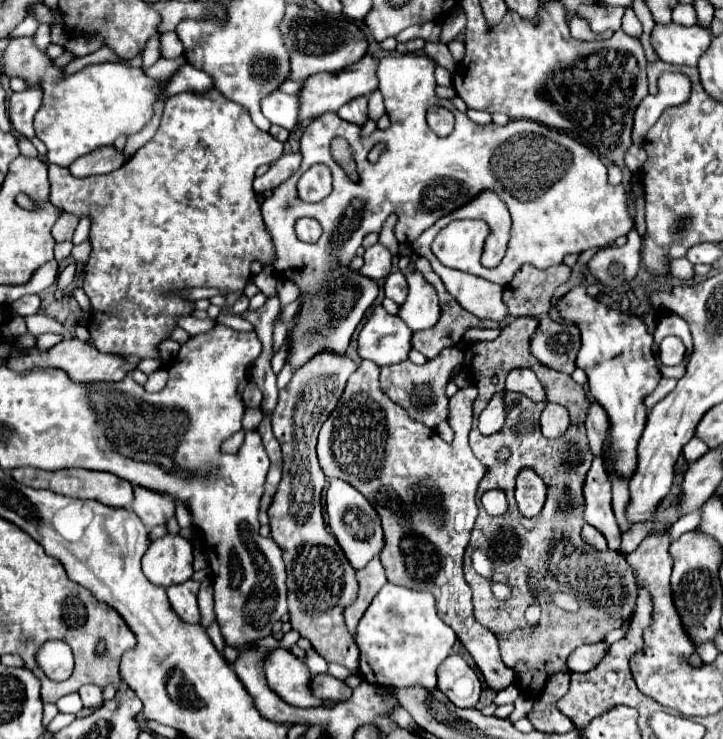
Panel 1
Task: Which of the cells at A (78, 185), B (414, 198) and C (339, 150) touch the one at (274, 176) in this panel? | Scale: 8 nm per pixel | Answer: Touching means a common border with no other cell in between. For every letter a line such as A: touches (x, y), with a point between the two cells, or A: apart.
A: touches (278, 157)
B: touches (290, 175)
C: apart

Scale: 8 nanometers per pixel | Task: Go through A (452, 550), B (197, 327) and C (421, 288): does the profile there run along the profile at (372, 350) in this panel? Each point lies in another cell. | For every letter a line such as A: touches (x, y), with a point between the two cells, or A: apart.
A: touches (372, 361)
B: apart
C: touches (405, 323)

